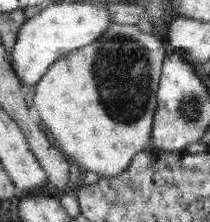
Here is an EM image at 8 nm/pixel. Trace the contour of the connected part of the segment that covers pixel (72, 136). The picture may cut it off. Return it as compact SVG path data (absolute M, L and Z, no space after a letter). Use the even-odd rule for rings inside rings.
M112 22L110 28L108 28L94 44L68 52L66 56L62 56L60 60L54 61L54 64L50 64L50 68L48 68L46 74L36 83L33 105L36 106L36 110L38 110L42 122L44 122L53 134L53 146L61 150L71 162L77 162L83 172L96 172L96 174L100 174L100 176L104 178L114 178L114 176L120 176L122 172L126 172L126 168L130 166L132 158L150 144L153 116L157 106L157 90L164 59L168 51L169 48L166 43L160 41L160 39L152 35L152 33L142 32L136 25Z

